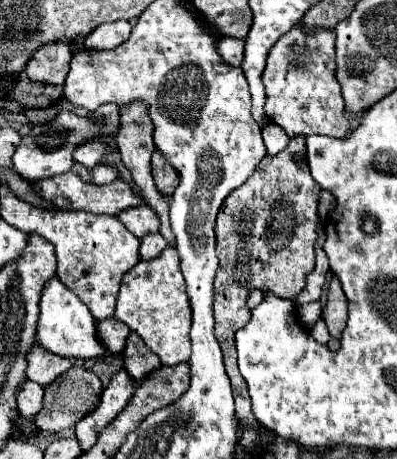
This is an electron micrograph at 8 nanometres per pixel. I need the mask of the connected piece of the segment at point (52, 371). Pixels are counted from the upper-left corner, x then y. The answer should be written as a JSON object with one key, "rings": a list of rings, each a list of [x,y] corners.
{"rings":[[[38,345],[30,347],[30,351],[26,353],[26,361],[28,361],[28,371],[26,371],[28,379],[36,381],[42,387],[52,383],[58,375],[62,375],[74,365],[70,359],[54,355]]]}

